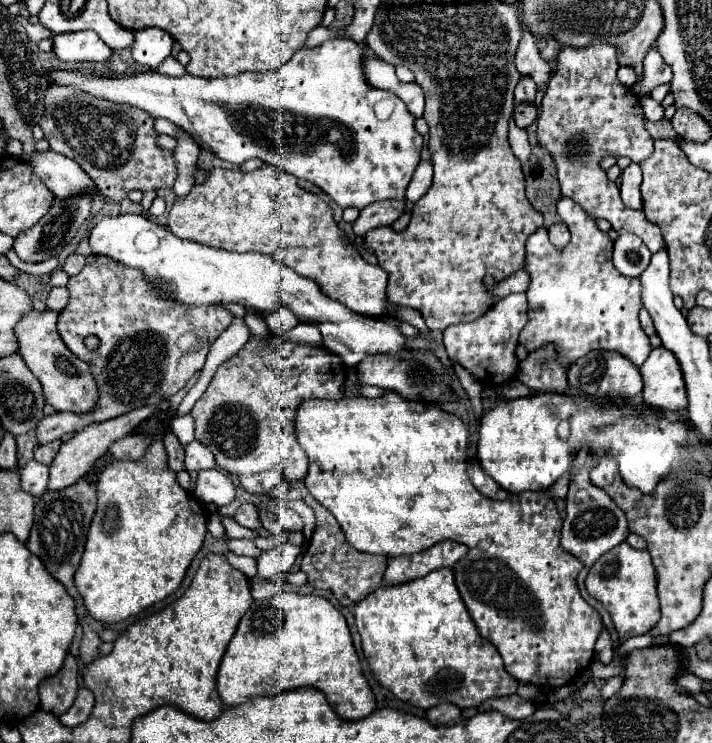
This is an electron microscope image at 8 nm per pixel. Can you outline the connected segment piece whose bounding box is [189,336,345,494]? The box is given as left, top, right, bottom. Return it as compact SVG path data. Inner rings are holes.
M251 336L237 356L219 366L205 394L189 412L195 418L195 440L205 444L213 452L219 468L239 478L243 490L251 494L269 494L281 480L295 482L303 480L307 474L307 456L299 448L293 432L297 404L305 398L341 398L343 390L345 364L333 352L291 342L285 342L279 348L269 348L267 340Z

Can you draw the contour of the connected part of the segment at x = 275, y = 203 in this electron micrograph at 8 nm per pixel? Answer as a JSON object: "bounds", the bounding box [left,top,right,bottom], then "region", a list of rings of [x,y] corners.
{"bounds":[169,164,387,316],"region":[[[271,164],[255,172],[211,168],[205,180],[195,184],[185,198],[175,198],[169,230],[187,240],[233,252],[261,252],[273,256],[297,274],[317,282],[321,292],[363,316],[385,314],[387,272],[373,266],[351,246],[335,224],[333,212],[317,194],[303,190],[297,178]]]}

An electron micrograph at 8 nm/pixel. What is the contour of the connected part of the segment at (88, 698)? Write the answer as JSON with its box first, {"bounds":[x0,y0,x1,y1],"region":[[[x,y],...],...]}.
{"bounds":[59,688,95,726],"region":[[[79,688],[75,704],[59,718],[59,722],[63,726],[79,726],[79,724],[83,724],[89,718],[89,714],[93,710],[93,704],[95,704],[93,694],[87,688]]]}

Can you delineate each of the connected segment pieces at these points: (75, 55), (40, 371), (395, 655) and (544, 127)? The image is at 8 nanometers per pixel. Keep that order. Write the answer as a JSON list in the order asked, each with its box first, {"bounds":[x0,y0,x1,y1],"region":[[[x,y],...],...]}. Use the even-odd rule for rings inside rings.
[{"bounds":[53,30,113,62],"region":[[[91,30],[53,36],[53,52],[61,62],[107,62],[113,54]]]},{"bounds":[15,310,97,412],"region":[[[31,310],[27,316],[23,316],[23,320],[19,320],[19,324],[15,326],[15,338],[19,340],[19,356],[25,360],[27,368],[39,378],[47,404],[51,404],[55,410],[89,412],[97,400],[95,380],[89,372],[89,366],[67,350],[55,326],[57,312],[53,310]]]},{"bounds":[355,568,519,708],"region":[[[441,568],[429,576],[395,584],[381,586],[365,600],[355,604],[355,624],[361,634],[363,652],[371,666],[373,676],[389,688],[399,700],[411,702],[417,708],[431,708],[435,704],[455,704],[463,708],[477,708],[489,698],[513,696],[519,682],[503,668],[503,660],[495,646],[481,640],[459,592],[455,586],[455,574],[451,568]]]},{"bounds":[537,44,665,252],"region":[[[591,44],[587,48],[563,48],[557,58],[557,70],[547,84],[541,114],[537,118],[539,144],[553,156],[561,192],[585,208],[591,218],[605,218],[619,234],[637,234],[651,252],[665,248],[659,226],[651,224],[641,210],[623,206],[619,188],[599,168],[603,156],[629,156],[641,162],[653,152],[653,138],[645,128],[639,98],[617,80],[617,54],[609,44]]]}]

